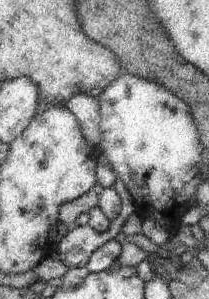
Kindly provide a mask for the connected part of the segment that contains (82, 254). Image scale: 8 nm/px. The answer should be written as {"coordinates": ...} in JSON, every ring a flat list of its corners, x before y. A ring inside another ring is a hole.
{"coordinates":[[116,177,112,187,120,199,120,212,114,220,109,220,108,230,97,233,87,224,76,226,66,231,57,242,55,254,67,268,85,266,90,255,108,240,114,240,128,215,136,211,137,206,131,200,122,180]]}

